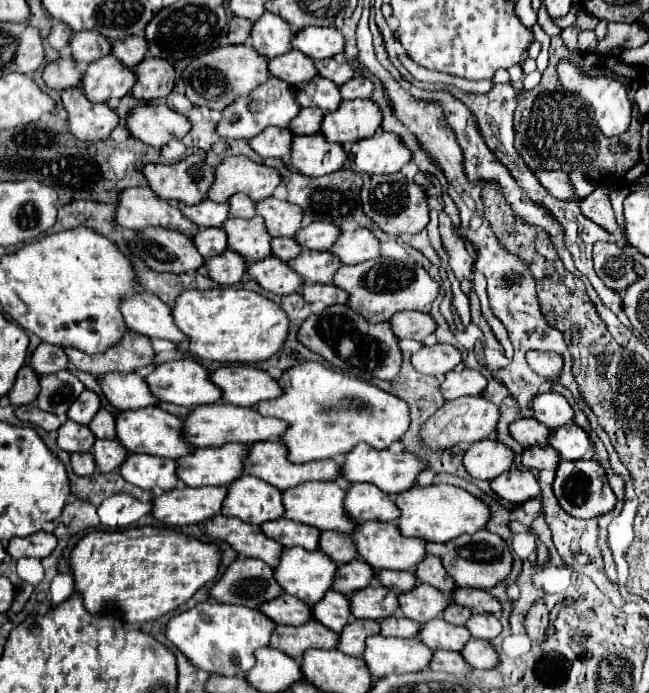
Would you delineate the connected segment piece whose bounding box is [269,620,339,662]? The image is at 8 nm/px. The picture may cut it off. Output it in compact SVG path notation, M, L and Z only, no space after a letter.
M311 620L301 626L277 626L269 646L283 650L297 662L309 648L337 648L339 634L329 630L317 620Z

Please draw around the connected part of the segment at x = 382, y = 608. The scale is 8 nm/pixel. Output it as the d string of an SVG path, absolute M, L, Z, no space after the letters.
M371 584L351 596L351 614L355 618L389 618L399 614L397 594L381 584Z

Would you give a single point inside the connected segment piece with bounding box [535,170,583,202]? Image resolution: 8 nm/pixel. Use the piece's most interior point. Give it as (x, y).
(557, 182)

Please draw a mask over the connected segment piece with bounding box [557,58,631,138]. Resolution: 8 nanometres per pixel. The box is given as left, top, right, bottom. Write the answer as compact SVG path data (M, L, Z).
M567 58L559 60L557 76L559 76L559 82L567 90L579 94L583 100L587 100L593 106L595 118L597 118L599 128L601 128L601 132L605 136L615 138L615 136L621 136L629 128L629 122L631 122L631 102L627 98L627 88L617 78L611 78L611 76L587 76L585 72L581 72L581 68L577 64L573 64Z

